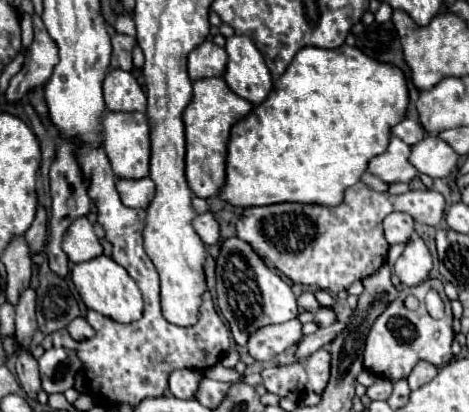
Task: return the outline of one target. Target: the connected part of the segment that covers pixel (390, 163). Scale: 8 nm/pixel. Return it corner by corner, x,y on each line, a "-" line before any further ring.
392,137
388,149
382,155
376,155
370,159
368,173
376,175
388,185
398,181
408,183
418,175
418,171
410,165
408,157
410,157
410,147
398,137

